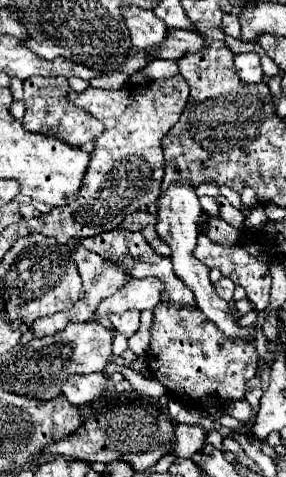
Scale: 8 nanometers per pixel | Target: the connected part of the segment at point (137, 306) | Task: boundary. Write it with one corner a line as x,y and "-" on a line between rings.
142,278
142,280
128,280
120,292
114,296
106,298
92,320
96,322
96,316
108,316
108,314
118,314
126,310
152,310
162,296
162,282
156,278

